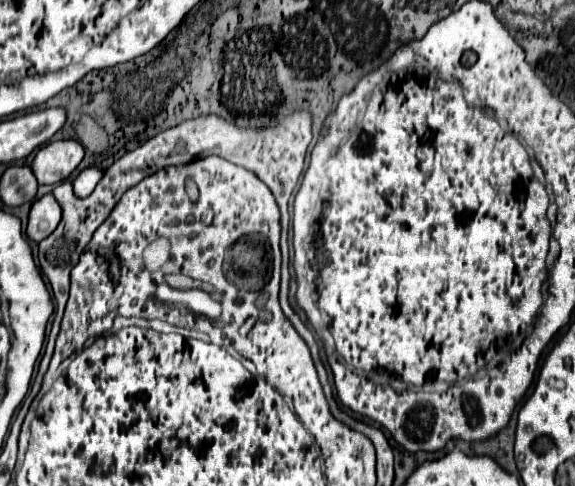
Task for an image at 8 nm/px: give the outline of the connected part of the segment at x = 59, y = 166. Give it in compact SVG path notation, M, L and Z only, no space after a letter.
M52 141L38 151L32 161L32 169L40 185L62 183L80 165L82 157L84 147L78 141Z

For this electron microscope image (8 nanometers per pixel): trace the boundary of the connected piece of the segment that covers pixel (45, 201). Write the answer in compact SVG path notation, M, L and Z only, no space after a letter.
M44 195L42 199L34 201L32 209L30 209L30 219L28 219L28 227L26 227L26 235L40 243L42 239L46 239L60 223L62 219L62 209L56 203L56 197Z

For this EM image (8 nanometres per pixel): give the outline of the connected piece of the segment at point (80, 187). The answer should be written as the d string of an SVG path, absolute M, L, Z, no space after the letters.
M86 167L84 171L80 171L80 175L72 183L74 193L80 197L88 197L94 191L94 187L98 185L98 181L102 179L102 175L104 175L104 169L100 169L100 167Z

